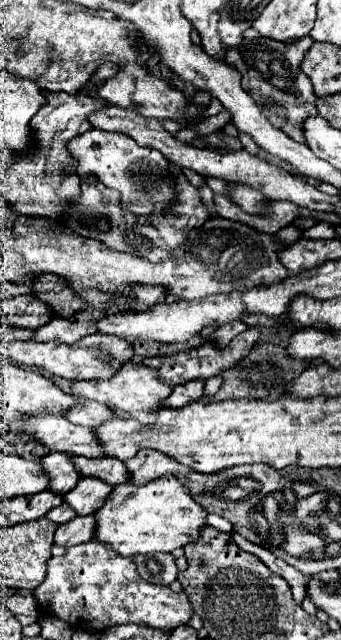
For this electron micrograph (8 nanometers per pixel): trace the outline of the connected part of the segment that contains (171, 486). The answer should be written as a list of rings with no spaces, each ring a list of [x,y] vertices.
[[[167,474],[145,486],[121,484],[109,494],[107,502],[95,512],[95,540],[105,542],[121,556],[137,556],[151,552],[173,552],[195,540],[207,526],[207,510],[201,508],[189,494],[189,488],[175,476]]]

